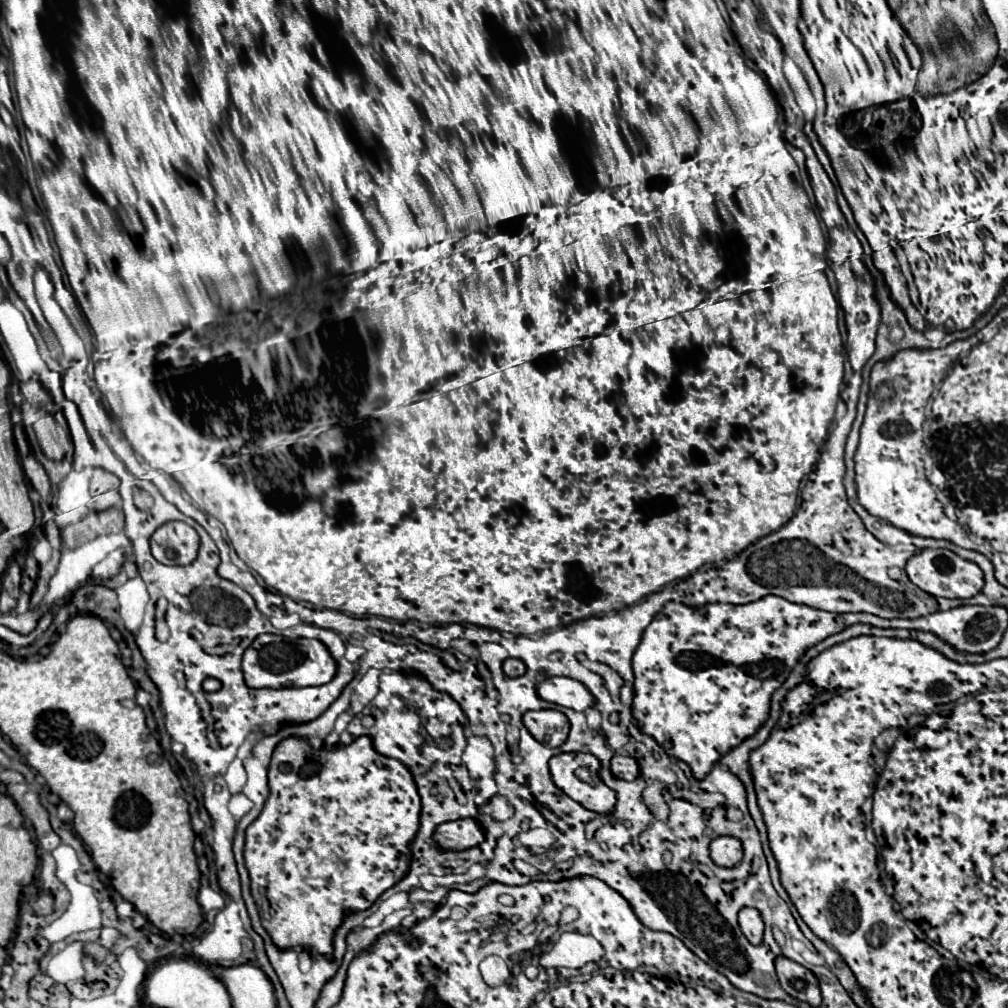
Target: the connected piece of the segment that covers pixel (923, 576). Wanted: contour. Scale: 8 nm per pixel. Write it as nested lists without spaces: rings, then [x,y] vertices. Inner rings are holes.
[[[924,549],[916,555],[912,555],[906,563],[906,575],[922,591],[926,591],[934,597],[948,597],[948,599],[956,599],[956,597],[968,599],[968,597],[976,595],[984,585],[982,569],[976,563],[958,557],[950,549]]]

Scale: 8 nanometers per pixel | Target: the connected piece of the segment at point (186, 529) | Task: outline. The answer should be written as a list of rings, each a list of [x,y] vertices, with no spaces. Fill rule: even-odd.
[[[170,521],[154,531],[150,547],[164,565],[188,565],[198,555],[198,533],[184,521]]]

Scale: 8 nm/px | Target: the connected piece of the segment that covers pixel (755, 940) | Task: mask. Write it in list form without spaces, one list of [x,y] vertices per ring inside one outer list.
[[[744,907],[744,909],[738,913],[738,923],[740,923],[742,933],[746,935],[746,939],[748,939],[752,945],[758,945],[758,943],[762,941],[764,921],[762,921],[760,911],[756,911],[754,907]]]

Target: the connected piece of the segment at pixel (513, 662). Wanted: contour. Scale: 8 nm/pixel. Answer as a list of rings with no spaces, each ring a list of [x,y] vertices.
[[[506,659],[504,661],[504,673],[508,677],[520,677],[520,675],[526,673],[526,667],[524,667],[524,663],[520,659]]]

